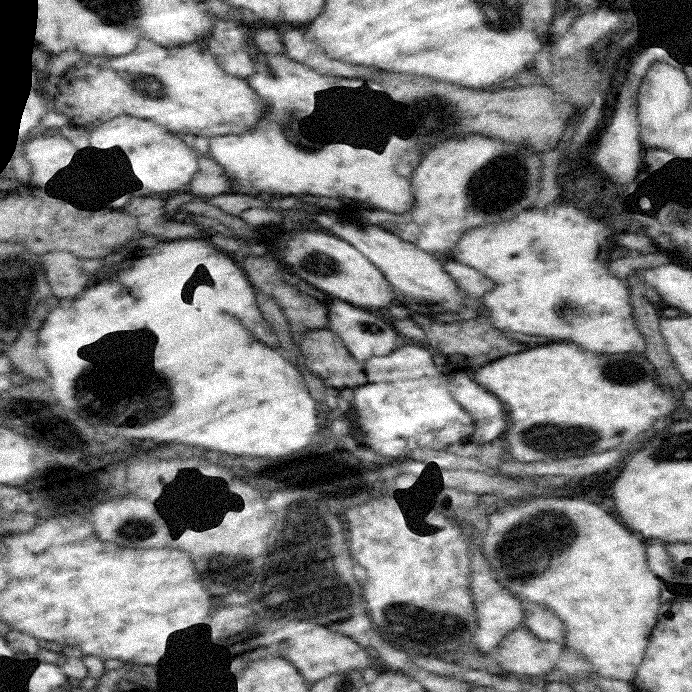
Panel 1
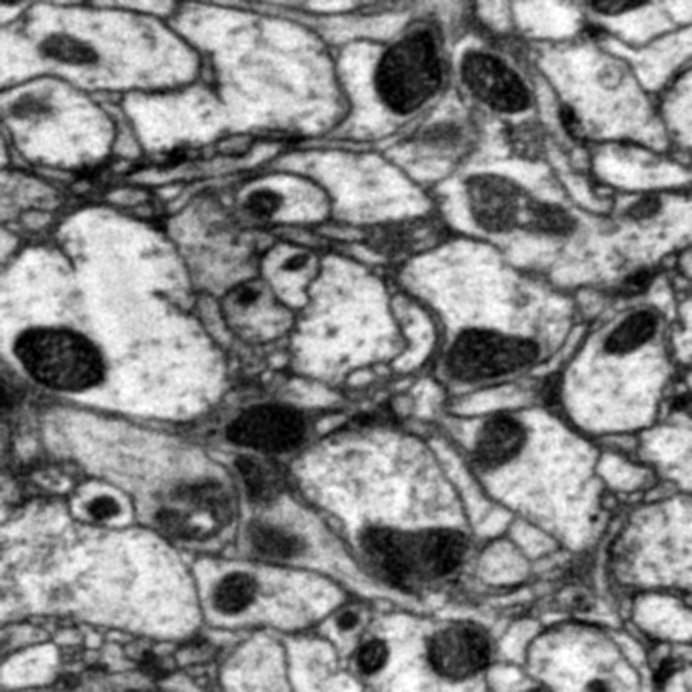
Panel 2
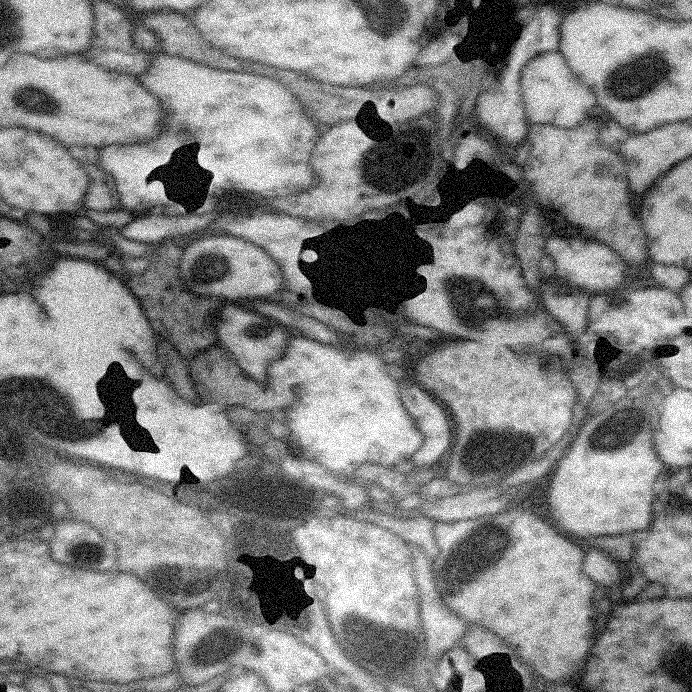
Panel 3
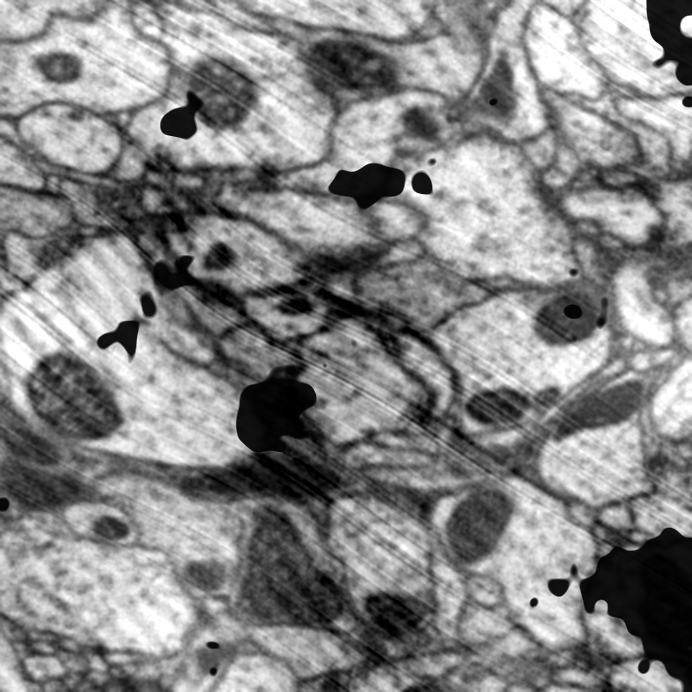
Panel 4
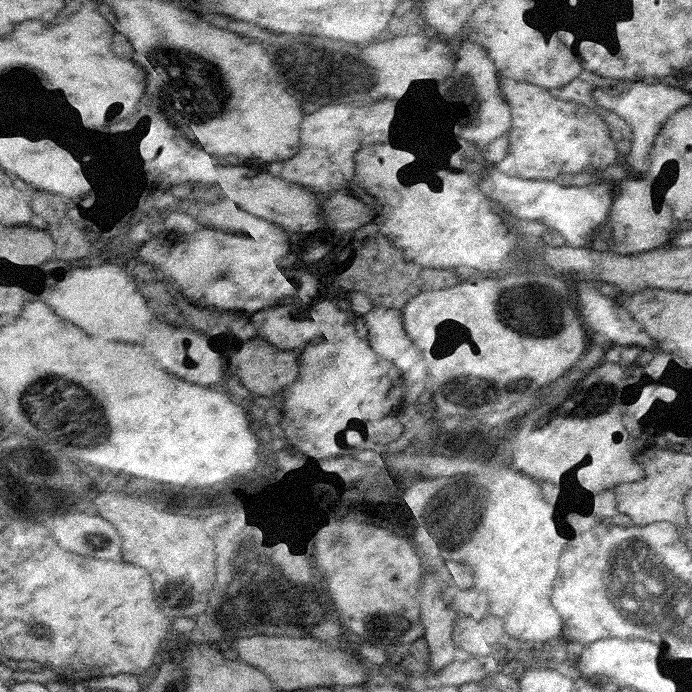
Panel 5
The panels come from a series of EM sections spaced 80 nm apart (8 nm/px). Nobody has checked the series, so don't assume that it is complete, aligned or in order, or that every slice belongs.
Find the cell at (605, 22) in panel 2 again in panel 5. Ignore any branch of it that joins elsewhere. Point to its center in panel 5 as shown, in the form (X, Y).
(624, 27)

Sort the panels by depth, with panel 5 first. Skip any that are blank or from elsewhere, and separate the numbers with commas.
5, 4, 1, 3, 2

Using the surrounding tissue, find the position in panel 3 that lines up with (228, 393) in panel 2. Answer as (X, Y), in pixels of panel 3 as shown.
(225, 455)

